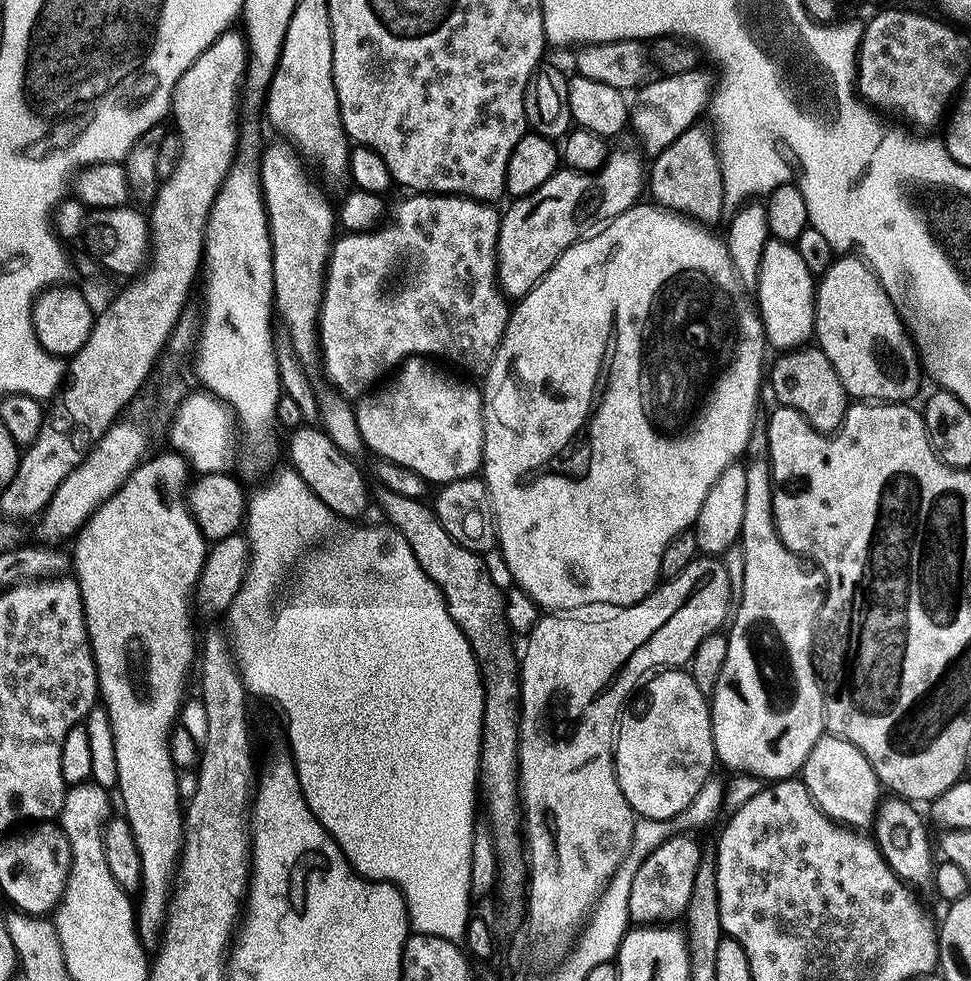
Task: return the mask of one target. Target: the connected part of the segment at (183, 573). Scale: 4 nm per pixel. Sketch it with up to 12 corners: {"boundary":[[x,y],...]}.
{"boundary":[[145,459],[76,532],[115,791],[155,945],[184,842],[168,735],[206,541]]}

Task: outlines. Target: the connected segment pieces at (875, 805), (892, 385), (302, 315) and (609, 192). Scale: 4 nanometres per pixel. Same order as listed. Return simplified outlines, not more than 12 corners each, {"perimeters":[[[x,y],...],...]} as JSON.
{"perimeters":[[[820,736],[802,779],[833,822],[864,830],[882,785],[866,754]],[[855,254],[816,286],[815,343],[849,397],[908,402],[920,356]],[[287,141],[267,143],[260,188],[273,309],[317,363],[336,212]],[[635,147],[503,209],[496,281],[525,296],[646,192]]]}

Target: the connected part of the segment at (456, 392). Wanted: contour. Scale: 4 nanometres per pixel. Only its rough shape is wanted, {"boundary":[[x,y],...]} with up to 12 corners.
{"boundary":[[412,356],[359,397],[365,445],[429,485],[481,471],[484,402]]}

